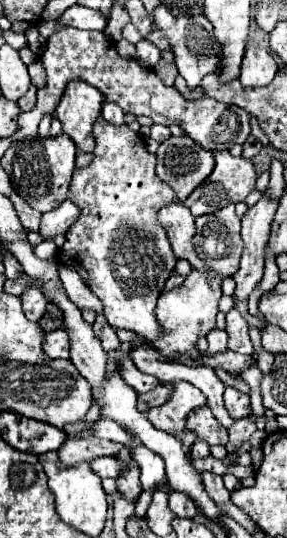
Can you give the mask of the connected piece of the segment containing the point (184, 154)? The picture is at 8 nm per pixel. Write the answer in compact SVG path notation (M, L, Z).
M187 135L169 137L157 149L157 177L171 185L181 201L211 175L215 159Z

